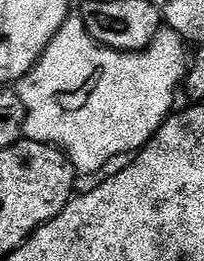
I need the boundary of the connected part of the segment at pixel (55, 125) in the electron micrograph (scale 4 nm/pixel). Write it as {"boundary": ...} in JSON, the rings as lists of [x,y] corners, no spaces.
{"boundary":[[[71,16],[63,28],[55,32],[51,44],[47,44],[43,56],[31,72],[16,83],[17,95],[23,100],[25,109],[24,137],[30,142],[56,146],[67,155],[78,175],[97,174],[120,154],[132,155],[143,149],[155,132],[159,132],[166,118],[174,113],[173,97],[182,89],[186,69],[187,44],[170,26],[162,25],[146,50],[121,54],[100,46],[87,32],[81,17]]]}

